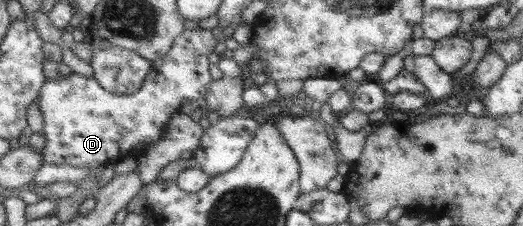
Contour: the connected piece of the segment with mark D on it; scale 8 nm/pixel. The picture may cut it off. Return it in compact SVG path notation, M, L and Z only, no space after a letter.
M211 23L191 24L183 36L179 36L166 57L154 62L154 72L146 80L146 85L135 94L115 94L107 90L95 76L87 77L73 73L57 81L48 80L39 98L40 110L45 118L46 147L43 150L46 162L54 165L89 167L103 170L105 162L117 163L128 156L143 156L166 133L172 116L179 113L186 100L199 100L210 91L215 78L211 76L211 60L215 48L221 44L217 34L211 30Z

